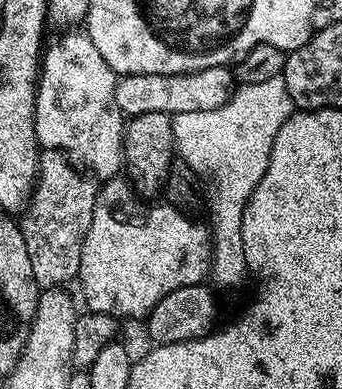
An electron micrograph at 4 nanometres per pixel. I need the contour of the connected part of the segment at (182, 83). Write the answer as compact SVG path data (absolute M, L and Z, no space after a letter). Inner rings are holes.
M230 66L210 67L189 73L141 73L125 75L115 80L115 108L125 117L141 113L205 113L209 109L221 109L237 90L237 80Z

